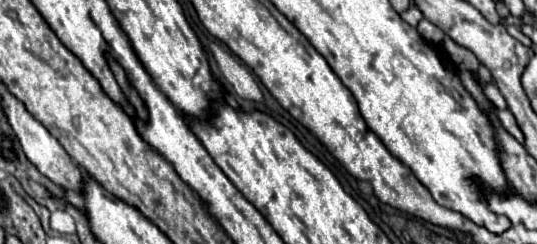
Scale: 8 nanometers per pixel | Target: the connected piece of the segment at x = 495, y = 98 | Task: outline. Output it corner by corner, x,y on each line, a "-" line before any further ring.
489,82
483,88
485,96
493,103
497,108
507,108
505,104
505,98
497,88
494,82

